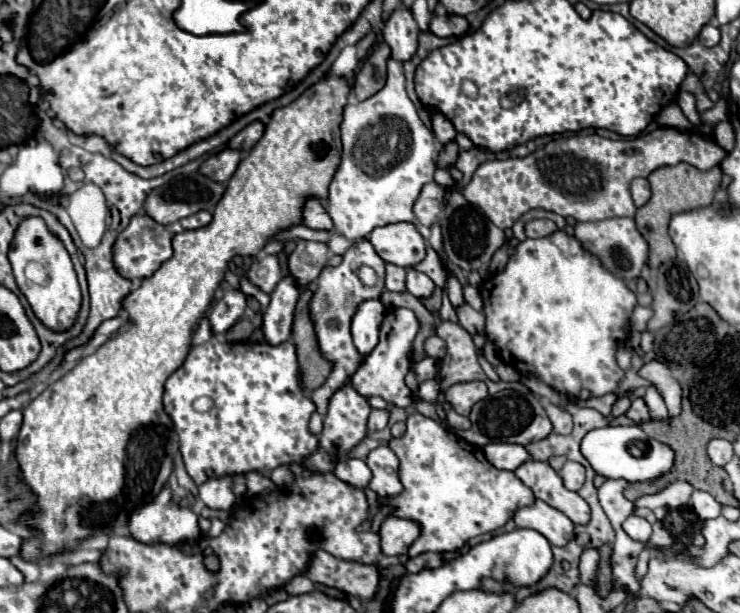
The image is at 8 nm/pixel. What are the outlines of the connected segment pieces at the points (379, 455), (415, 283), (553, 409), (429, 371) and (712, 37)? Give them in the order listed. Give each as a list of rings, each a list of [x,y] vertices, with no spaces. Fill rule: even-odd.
[[[380,445],[372,449],[366,457],[366,465],[372,471],[372,479],[368,487],[380,495],[380,497],[390,497],[398,495],[402,491],[402,483],[398,481],[398,457],[392,453],[388,445]]]
[[[410,267],[410,269],[406,269],[406,289],[414,297],[424,299],[424,297],[432,295],[434,283],[432,283],[432,279],[428,275],[424,275],[424,273],[420,273],[420,271],[416,271],[416,269]]]
[[[546,405],[546,413],[554,425],[554,433],[560,433],[560,435],[568,435],[572,431],[572,415],[558,407],[558,405]]]
[[[422,357],[420,361],[414,361],[412,363],[412,369],[414,369],[418,381],[434,379],[436,377],[436,367],[438,367],[438,361],[432,359],[432,357]]]
[[[706,25],[702,31],[700,31],[700,37],[698,41],[704,45],[704,47],[714,47],[720,43],[720,29],[714,27],[714,25]]]

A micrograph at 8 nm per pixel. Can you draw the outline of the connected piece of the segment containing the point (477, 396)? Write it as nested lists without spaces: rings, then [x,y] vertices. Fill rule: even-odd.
[[[484,381],[456,383],[454,387],[444,389],[446,401],[460,415],[470,415],[470,407],[474,407],[474,403],[486,399],[486,395],[488,395],[488,387],[486,387]]]

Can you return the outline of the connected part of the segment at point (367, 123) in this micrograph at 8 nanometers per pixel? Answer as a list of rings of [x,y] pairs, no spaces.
[[[388,59],[386,85],[370,99],[344,111],[342,123],[342,159],[330,183],[326,211],[334,221],[334,233],[358,241],[370,235],[374,227],[414,221],[414,201],[420,189],[434,179],[438,139],[418,117],[416,105],[406,93],[402,63]]]

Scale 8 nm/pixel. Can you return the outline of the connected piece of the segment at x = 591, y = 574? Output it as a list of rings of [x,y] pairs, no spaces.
[[[588,547],[580,555],[580,565],[578,565],[580,567],[580,581],[586,583],[588,587],[594,587],[596,573],[598,573],[598,561],[600,561],[600,553],[594,547]]]

